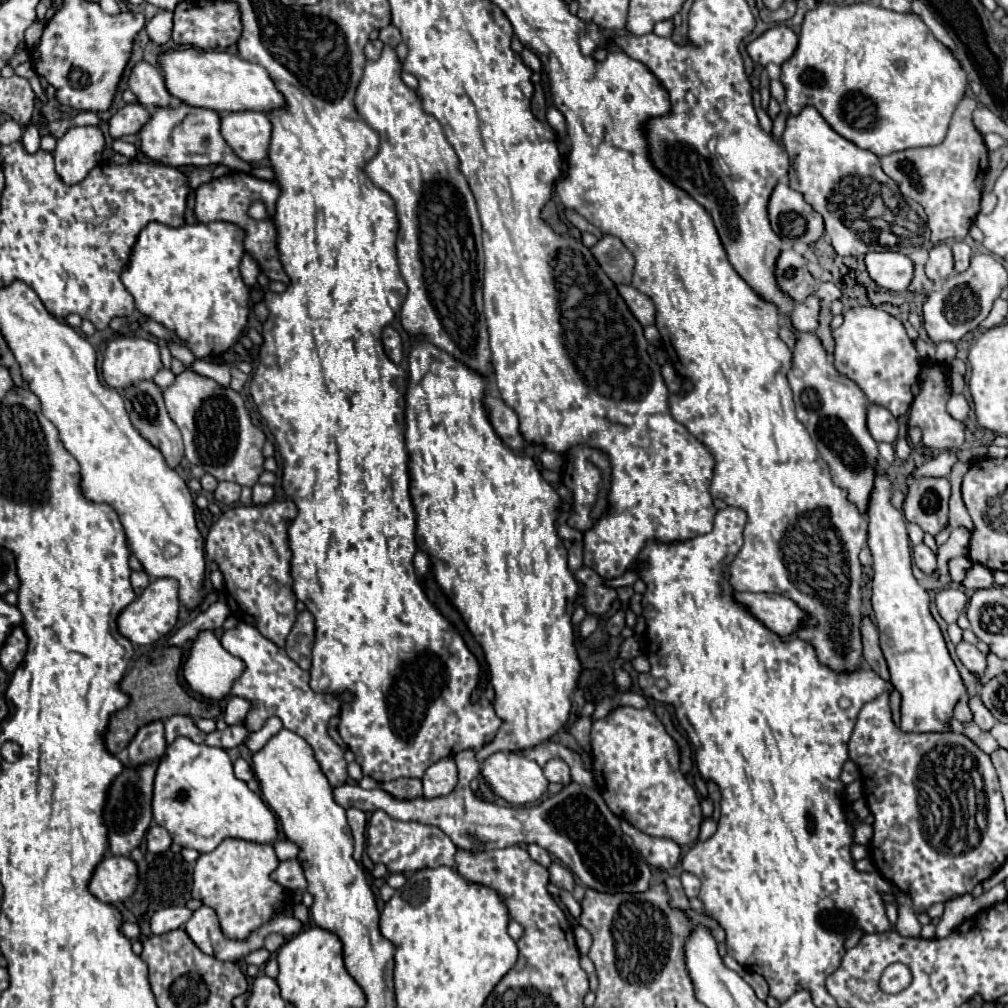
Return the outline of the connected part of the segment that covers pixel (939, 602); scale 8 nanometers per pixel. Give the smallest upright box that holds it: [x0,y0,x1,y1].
[936,587,968,623]

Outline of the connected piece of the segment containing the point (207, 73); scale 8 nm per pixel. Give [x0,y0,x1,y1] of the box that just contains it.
[160,47,286,113]

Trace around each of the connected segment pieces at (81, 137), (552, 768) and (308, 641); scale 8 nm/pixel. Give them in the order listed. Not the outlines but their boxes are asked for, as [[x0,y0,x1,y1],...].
[[54,127,104,183],[544,759,570,783],[286,611,314,671]]

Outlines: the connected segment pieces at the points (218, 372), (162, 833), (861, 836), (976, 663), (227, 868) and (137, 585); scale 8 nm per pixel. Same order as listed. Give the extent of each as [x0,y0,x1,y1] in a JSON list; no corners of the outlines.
[[190,361,230,387],[146,825,172,853],[853,823,873,845],[956,641,986,675],[192,837,288,939],[130,571,150,595]]

